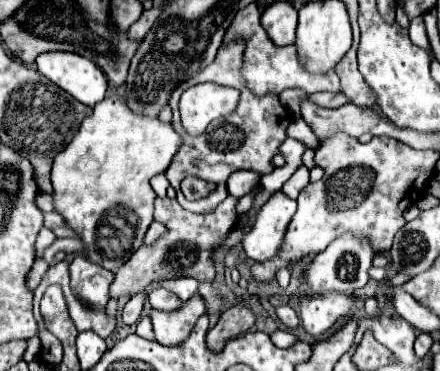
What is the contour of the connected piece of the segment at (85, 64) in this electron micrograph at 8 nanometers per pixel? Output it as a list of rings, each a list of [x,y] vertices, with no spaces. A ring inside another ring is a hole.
[[[48,51],[36,57],[38,71],[68,91],[74,99],[94,107],[106,95],[108,81],[94,61],[70,51]]]

